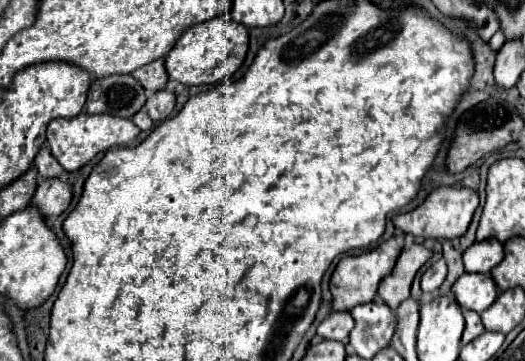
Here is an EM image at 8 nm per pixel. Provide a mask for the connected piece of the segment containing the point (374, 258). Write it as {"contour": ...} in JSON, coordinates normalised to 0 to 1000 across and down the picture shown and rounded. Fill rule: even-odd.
{"contour":[[[758,645],[758,651],[743,657],[739,668],[724,673],[709,695],[648,717],[648,729],[640,734],[640,745],[632,756],[632,773],[629,773],[632,861],[667,861],[667,856],[674,856],[674,845],[690,845],[690,839],[712,834],[720,784],[728,778],[728,767],[735,767],[750,745],[754,717],[766,701],[766,684],[770,684],[770,645]]]}

